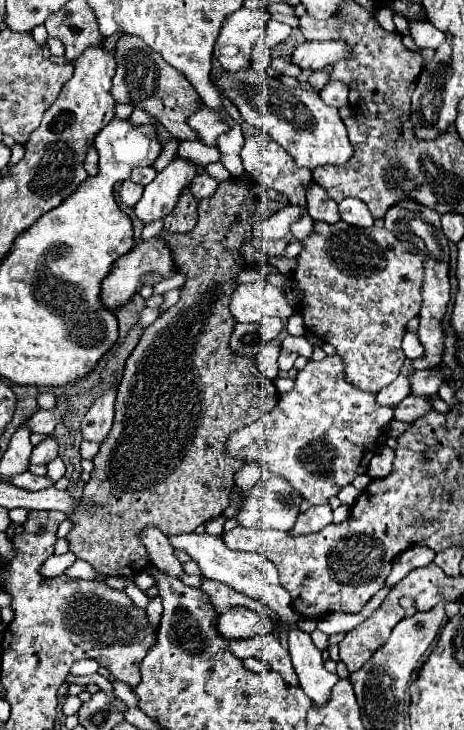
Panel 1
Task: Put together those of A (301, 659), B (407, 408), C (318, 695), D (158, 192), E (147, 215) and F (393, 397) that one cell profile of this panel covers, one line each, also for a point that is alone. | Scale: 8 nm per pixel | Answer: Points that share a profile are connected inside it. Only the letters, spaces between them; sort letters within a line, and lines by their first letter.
A C
B
D E
F

